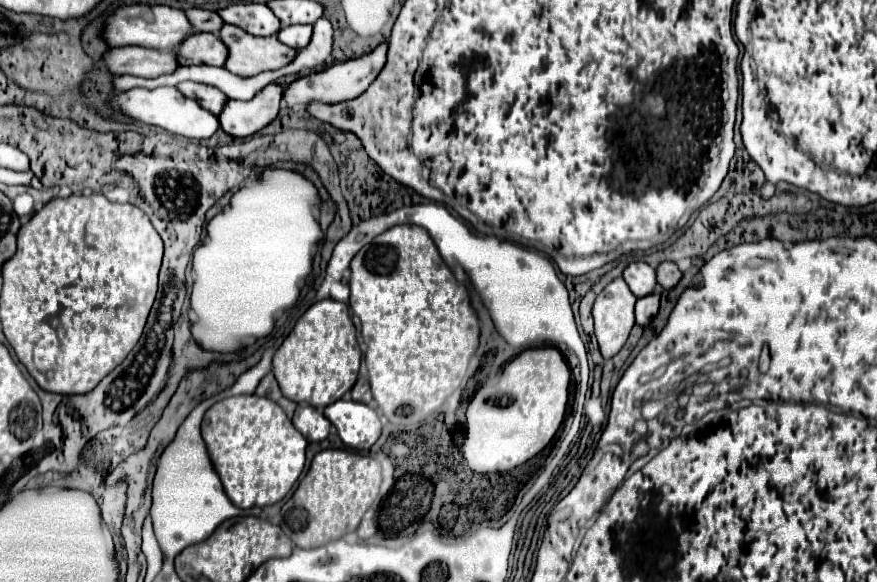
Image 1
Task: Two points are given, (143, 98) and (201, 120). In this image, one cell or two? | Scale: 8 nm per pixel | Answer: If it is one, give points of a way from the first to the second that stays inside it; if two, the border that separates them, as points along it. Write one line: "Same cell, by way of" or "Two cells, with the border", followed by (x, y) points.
Same cell, by way of (172, 110)

